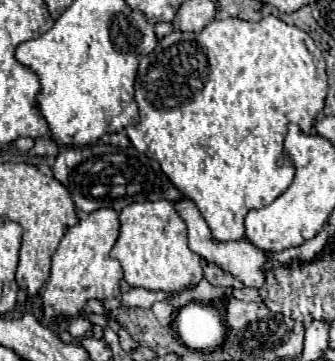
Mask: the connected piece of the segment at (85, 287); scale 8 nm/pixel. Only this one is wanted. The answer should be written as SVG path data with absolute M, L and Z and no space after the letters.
M100 208L92 212L86 220L80 220L76 226L68 228L58 250L52 256L52 270L42 292L44 318L72 318L84 310L84 304L90 298L108 300L120 294L122 266L118 260L110 258L110 250L118 238L120 222L118 212L112 208Z

